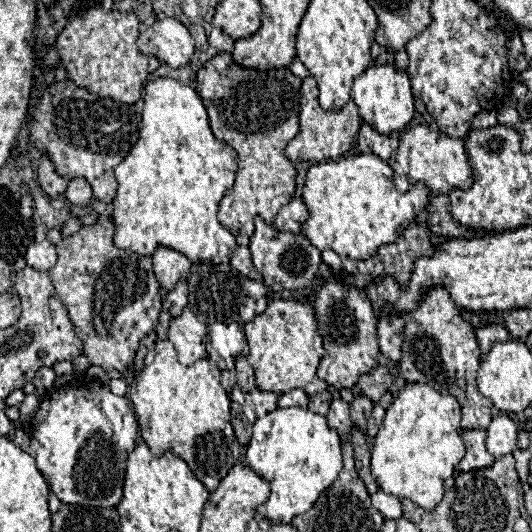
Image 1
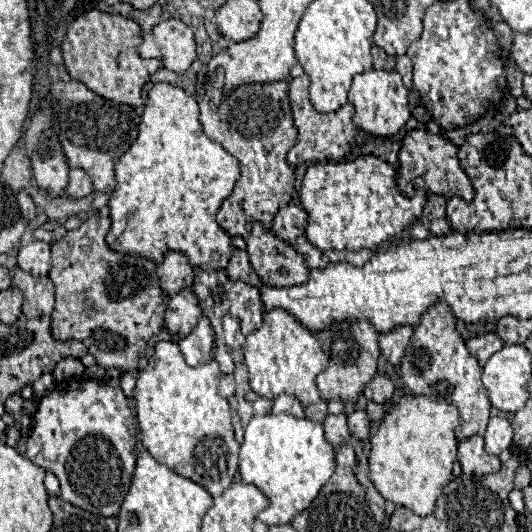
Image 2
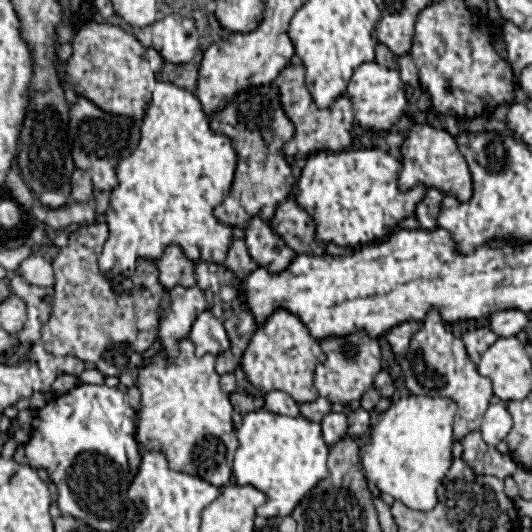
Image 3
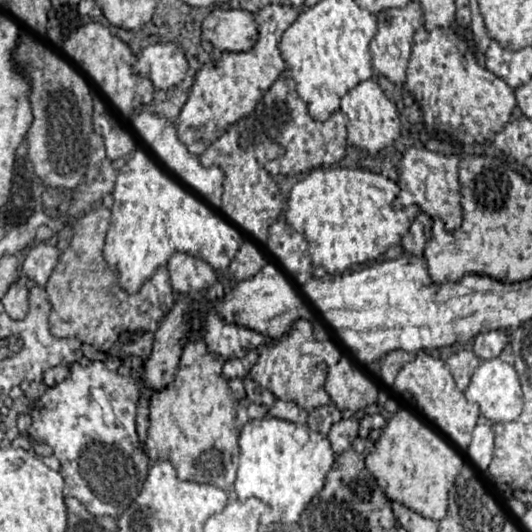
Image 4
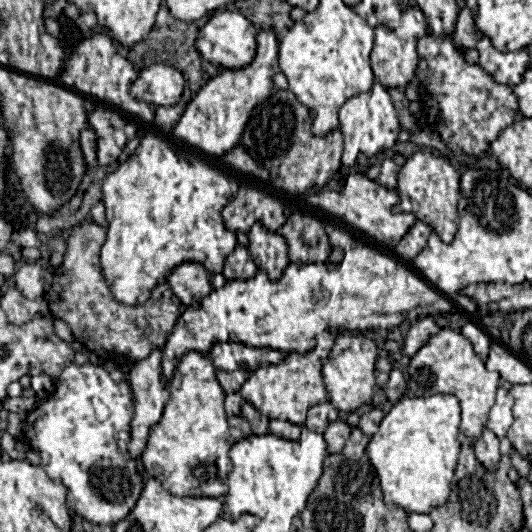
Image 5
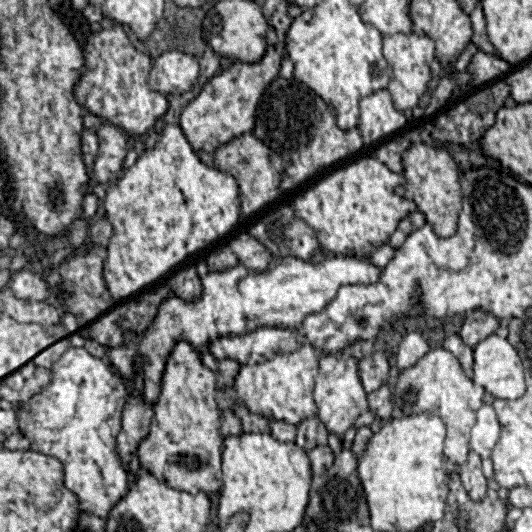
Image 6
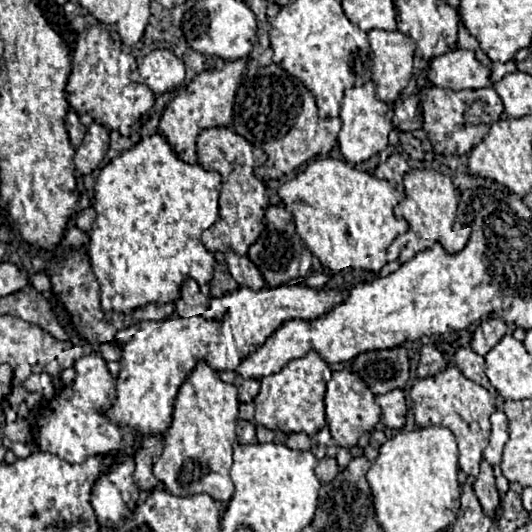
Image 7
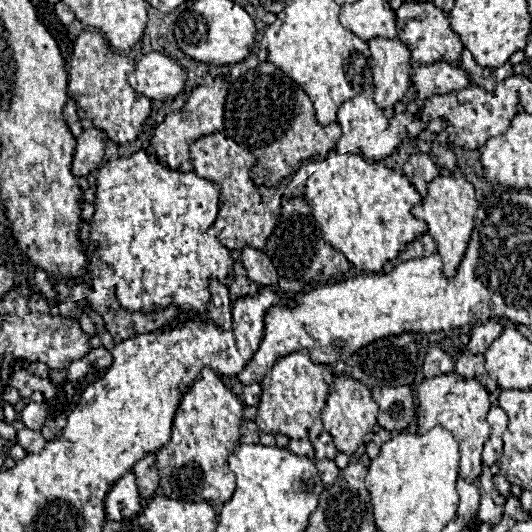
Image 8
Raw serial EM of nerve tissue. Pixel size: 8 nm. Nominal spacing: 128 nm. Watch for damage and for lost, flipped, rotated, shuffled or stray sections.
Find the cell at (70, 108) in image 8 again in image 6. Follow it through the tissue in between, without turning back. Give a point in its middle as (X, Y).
(90, 143)

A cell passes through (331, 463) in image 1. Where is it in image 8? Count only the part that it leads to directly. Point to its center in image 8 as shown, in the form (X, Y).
(276, 492)

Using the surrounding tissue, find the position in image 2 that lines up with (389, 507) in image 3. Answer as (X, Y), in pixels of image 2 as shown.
(389, 517)

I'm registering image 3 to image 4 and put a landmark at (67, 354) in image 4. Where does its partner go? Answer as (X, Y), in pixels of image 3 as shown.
(65, 367)

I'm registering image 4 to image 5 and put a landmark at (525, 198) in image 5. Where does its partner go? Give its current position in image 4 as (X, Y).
(525, 199)

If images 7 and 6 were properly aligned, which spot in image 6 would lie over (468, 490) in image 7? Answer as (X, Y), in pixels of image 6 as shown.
(455, 486)

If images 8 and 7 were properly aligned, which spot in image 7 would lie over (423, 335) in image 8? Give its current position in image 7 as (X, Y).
(422, 337)

